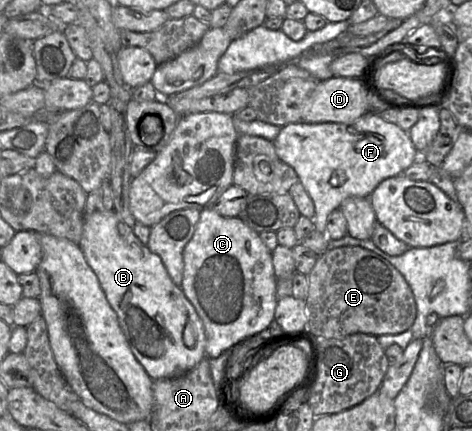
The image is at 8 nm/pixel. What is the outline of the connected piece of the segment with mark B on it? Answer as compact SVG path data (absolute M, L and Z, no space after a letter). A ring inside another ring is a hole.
M114 210L89 215L85 213L78 245L88 265L97 275L109 304L116 312L119 325L134 356L154 381L184 374L206 356L204 326L195 308L181 287L172 281L161 258L135 236L132 228L119 220Z

